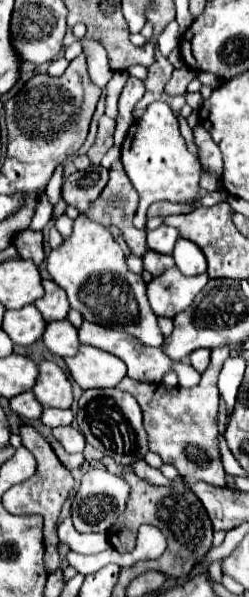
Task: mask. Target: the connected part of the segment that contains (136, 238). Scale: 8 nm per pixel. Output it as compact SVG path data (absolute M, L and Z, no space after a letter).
M115 161L111 167L111 177L107 187L103 189L103 193L91 203L91 207L87 209L87 217L95 223L101 225L115 225L123 231L123 239L129 245L129 249L143 257L147 245L145 245L145 231L135 229L133 225L133 215L137 211L137 203L139 203L139 195L133 187L133 183L129 181L121 161Z

